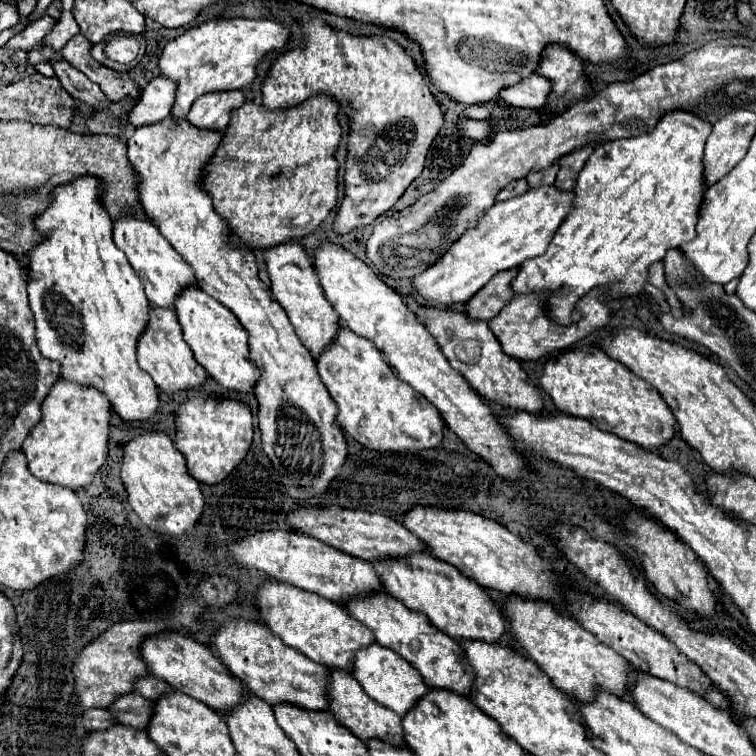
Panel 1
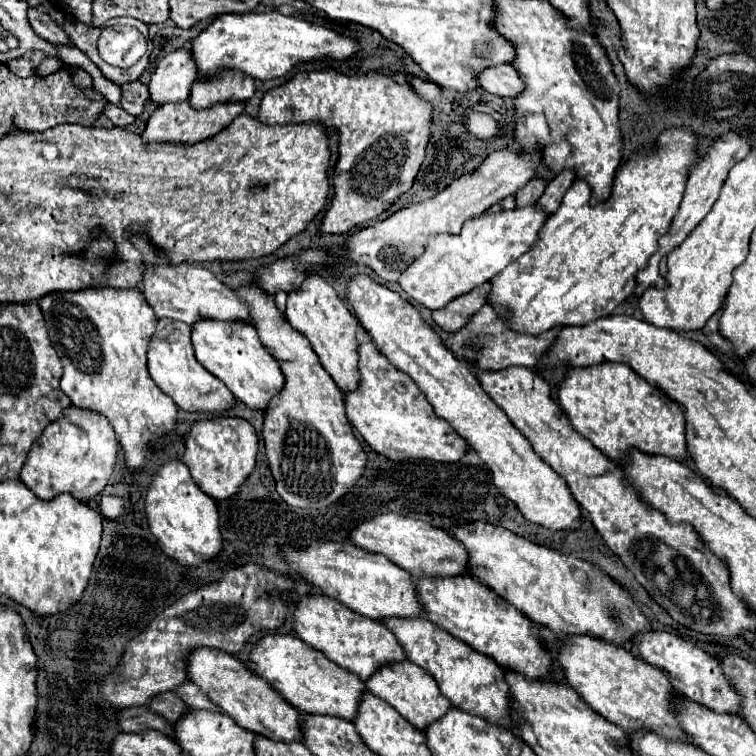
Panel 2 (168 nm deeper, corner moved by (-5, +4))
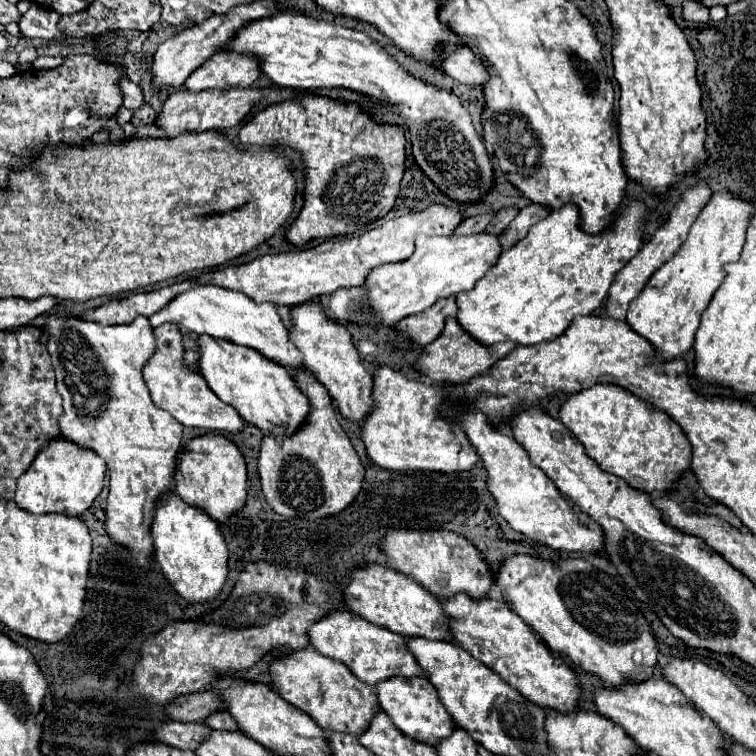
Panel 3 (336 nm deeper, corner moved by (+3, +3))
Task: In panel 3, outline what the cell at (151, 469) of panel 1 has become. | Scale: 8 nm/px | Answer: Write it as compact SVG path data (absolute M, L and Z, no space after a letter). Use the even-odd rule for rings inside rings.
M168 493L162 499L162 507L156 509L152 539L156 561L180 597L194 605L210 603L218 597L228 577L228 549L214 519L186 505L176 493Z

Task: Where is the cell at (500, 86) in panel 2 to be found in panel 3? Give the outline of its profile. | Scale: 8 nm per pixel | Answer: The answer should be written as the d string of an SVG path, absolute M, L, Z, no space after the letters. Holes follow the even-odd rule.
M458 45L454 51L438 49L438 57L440 69L460 83L482 85L488 79L488 73L484 73L484 63L480 61L480 57L476 57L464 45Z

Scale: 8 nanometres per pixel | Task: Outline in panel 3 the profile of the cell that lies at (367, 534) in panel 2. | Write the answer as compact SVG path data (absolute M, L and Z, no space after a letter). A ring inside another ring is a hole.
M390 531L380 541L380 549L384 551L390 567L412 577L438 599L454 597L456 593L466 593L472 599L484 599L488 597L494 581L484 553L452 531Z

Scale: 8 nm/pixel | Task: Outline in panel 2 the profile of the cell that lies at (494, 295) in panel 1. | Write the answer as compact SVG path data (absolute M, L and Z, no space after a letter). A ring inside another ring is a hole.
M482 284L480 288L476 288L476 292L468 292L468 296L458 296L456 300L452 300L452 304L446 304L444 308L436 310L432 318L444 330L458 332L468 324L470 316L474 316L484 306L488 294L490 294L490 284Z

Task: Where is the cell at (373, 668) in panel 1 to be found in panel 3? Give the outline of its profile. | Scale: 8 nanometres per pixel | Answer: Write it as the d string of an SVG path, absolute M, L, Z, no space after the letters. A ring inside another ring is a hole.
M394 677L392 681L380 683L378 685L378 701L384 713L392 717L392 723L408 737L414 737L416 741L422 741L426 745L436 745L444 737L448 737L456 725L452 725L450 713L444 709L434 685L426 677L412 677L412 679L402 679Z

